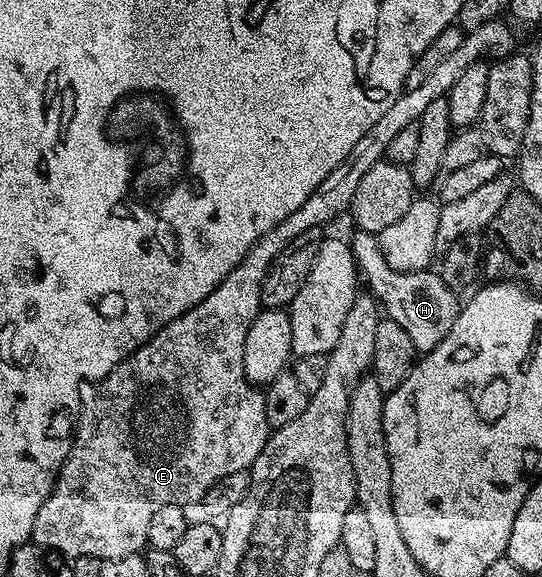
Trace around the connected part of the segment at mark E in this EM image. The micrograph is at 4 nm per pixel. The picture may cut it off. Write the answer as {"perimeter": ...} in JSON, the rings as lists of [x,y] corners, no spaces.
{"perimeter":[[[502,19],[486,21],[480,27],[469,30],[466,33],[464,43],[460,43],[460,48],[456,51],[446,54],[444,59],[440,59],[439,65],[432,70],[432,75],[428,75],[428,79],[424,79],[424,83],[420,83],[420,87],[412,87],[403,91],[396,99],[396,103],[392,103],[392,107],[388,107],[388,111],[384,111],[384,115],[380,115],[380,119],[376,119],[376,124],[372,126],[372,131],[368,131],[368,135],[364,135],[364,139],[360,139],[360,143],[356,143],[356,147],[352,147],[352,151],[348,155],[348,159],[344,159],[344,163],[340,163],[340,167],[336,167],[336,171],[332,171],[324,179],[324,183],[320,183],[320,187],[316,187],[316,191],[312,191],[312,195],[308,195],[308,199],[304,199],[304,203],[300,207],[296,207],[296,211],[292,211],[292,215],[288,215],[288,219],[284,219],[276,227],[272,227],[272,231],[268,231],[258,240],[258,242],[246,252],[244,259],[238,264],[233,271],[229,273],[224,280],[212,291],[212,295],[208,295],[208,299],[204,299],[200,303],[196,303],[196,307],[192,307],[184,315],[180,315],[176,319],[172,319],[172,323],[168,323],[155,333],[150,340],[145,341],[139,349],[134,350],[130,356],[123,359],[117,367],[112,370],[106,377],[97,383],[86,383],[82,386],[82,407],[78,410],[78,420],[74,426],[74,442],[68,451],[68,459],[60,467],[56,483],[52,487],[50,497],[44,503],[44,507],[40,507],[40,511],[34,520],[34,532],[32,534],[33,544],[41,545],[43,550],[50,551],[55,549],[58,553],[63,553],[67,559],[76,557],[96,557],[99,561],[115,561],[117,557],[133,557],[141,554],[147,548],[146,536],[148,535],[148,519],[152,519],[152,515],[156,515],[156,511],[160,511],[160,507],[168,507],[169,505],[189,506],[189,501],[198,501],[217,481],[222,481],[225,477],[234,477],[238,472],[249,470],[253,465],[254,460],[260,455],[260,451],[266,445],[266,440],[270,438],[272,427],[266,418],[266,395],[259,386],[252,384],[244,375],[244,339],[248,335],[248,331],[252,327],[252,323],[256,319],[256,315],[263,308],[262,303],[262,284],[266,278],[266,272],[270,270],[270,265],[279,257],[282,252],[290,246],[292,239],[296,239],[300,235],[304,235],[304,231],[309,229],[317,229],[326,227],[329,221],[337,219],[341,213],[345,214],[349,210],[352,203],[352,195],[356,195],[356,187],[360,184],[360,179],[364,179],[364,174],[370,170],[378,161],[385,158],[388,151],[388,143],[392,143],[393,137],[400,131],[404,131],[404,127],[409,125],[417,125],[420,115],[424,115],[424,111],[435,99],[445,97],[449,93],[450,88],[456,83],[456,79],[460,79],[460,75],[464,75],[464,71],[468,71],[468,67],[472,67],[472,63],[483,59],[501,59],[509,57],[515,52],[514,33],[508,26],[502,22]]]}

